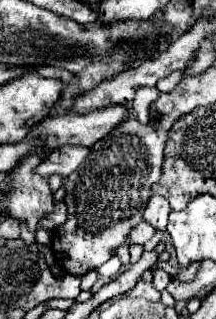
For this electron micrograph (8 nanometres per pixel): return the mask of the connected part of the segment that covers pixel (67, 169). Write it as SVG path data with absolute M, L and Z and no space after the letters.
M64 146L64 148L52 150L36 170L42 176L52 176L52 174L68 176L80 166L80 162L84 162L84 158L88 158L88 148Z

